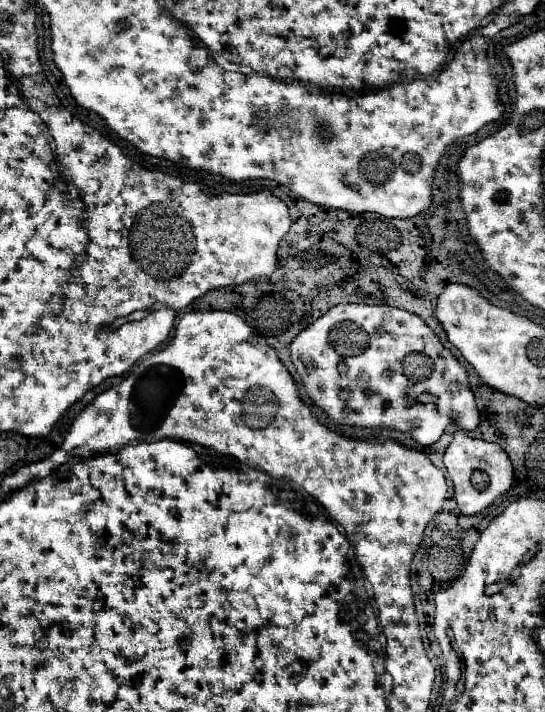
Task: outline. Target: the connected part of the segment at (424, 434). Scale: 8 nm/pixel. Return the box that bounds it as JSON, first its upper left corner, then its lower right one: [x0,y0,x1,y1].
[290,305,480,447]

